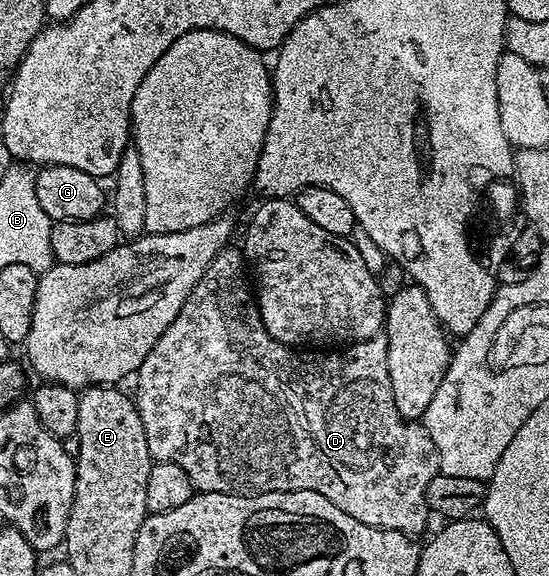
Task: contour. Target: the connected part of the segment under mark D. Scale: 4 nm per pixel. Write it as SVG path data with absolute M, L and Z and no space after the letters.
M227 246L214 255L204 278L188 294L180 314L160 334L156 346L144 358L136 373L138 396L136 403L140 422L144 422L144 438L148 438L148 450L155 461L176 462L192 482L198 492L232 492L253 494L256 492L295 492L296 490L316 490L324 494L332 506L340 506L344 514L352 514L356 522L376 526L384 530L398 530L406 536L421 537L426 528L426 519L432 516L426 505L425 495L428 484L440 473L436 442L428 434L425 423L403 420L400 410L396 410L396 398L392 398L392 378L388 378L388 338L384 334L359 344L345 345L341 350L299 350L297 347L281 344L264 326L258 313L258 301L248 279L248 264L241 247Z

